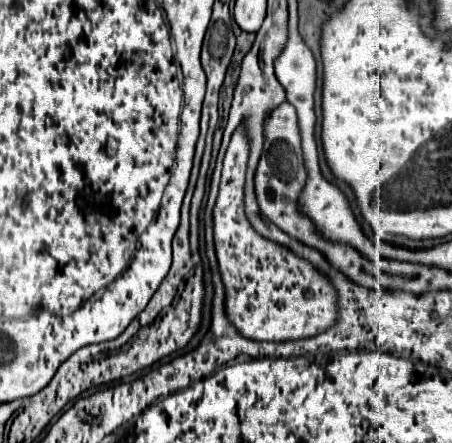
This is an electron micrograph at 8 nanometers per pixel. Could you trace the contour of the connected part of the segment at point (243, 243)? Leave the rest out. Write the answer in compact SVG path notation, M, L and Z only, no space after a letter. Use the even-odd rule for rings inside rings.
M240 125L234 135L232 135L232 141L230 141L230 147L226 151L226 157L224 157L224 169L222 169L222 181L220 181L220 195L218 195L218 201L216 201L216 209L214 209L214 241L216 241L216 255L218 255L218 263L220 263L220 271L222 271L222 279L224 279L224 285L226 285L226 313L228 313L228 319L230 323L236 325L236 329L248 337L248 339L254 339L254 341L298 341L298 339L308 339L308 337L316 337L324 331L328 331L336 321L338 321L338 311L340 311L340 295L336 291L336 287L330 283L330 279L318 269L314 267L308 259L304 257L298 257L294 251L290 251L288 247L276 243L276 241L270 241L266 237L262 237L260 233L256 233L244 213L244 183L246 183L246 165L248 165L248 155L250 155L250 143L248 143L248 135L246 135L246 125Z

